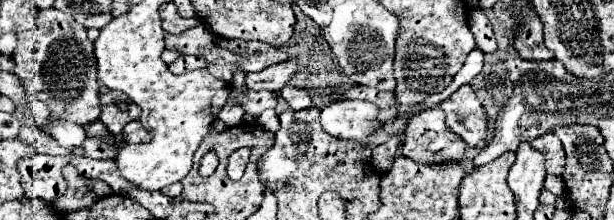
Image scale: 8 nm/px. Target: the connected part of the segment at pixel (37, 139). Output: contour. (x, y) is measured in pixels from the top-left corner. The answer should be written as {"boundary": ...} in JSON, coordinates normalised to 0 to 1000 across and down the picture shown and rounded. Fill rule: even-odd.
{"boundary":[[[47,564],[47,573],[37,573],[34,591],[34,627],[47,655],[54,655],[64,691],[70,700],[83,700],[83,709],[103,709],[103,700],[112,700],[112,682],[99,673],[93,645],[86,645],[86,627],[80,627],[70,591],[64,591],[60,573]]]}

